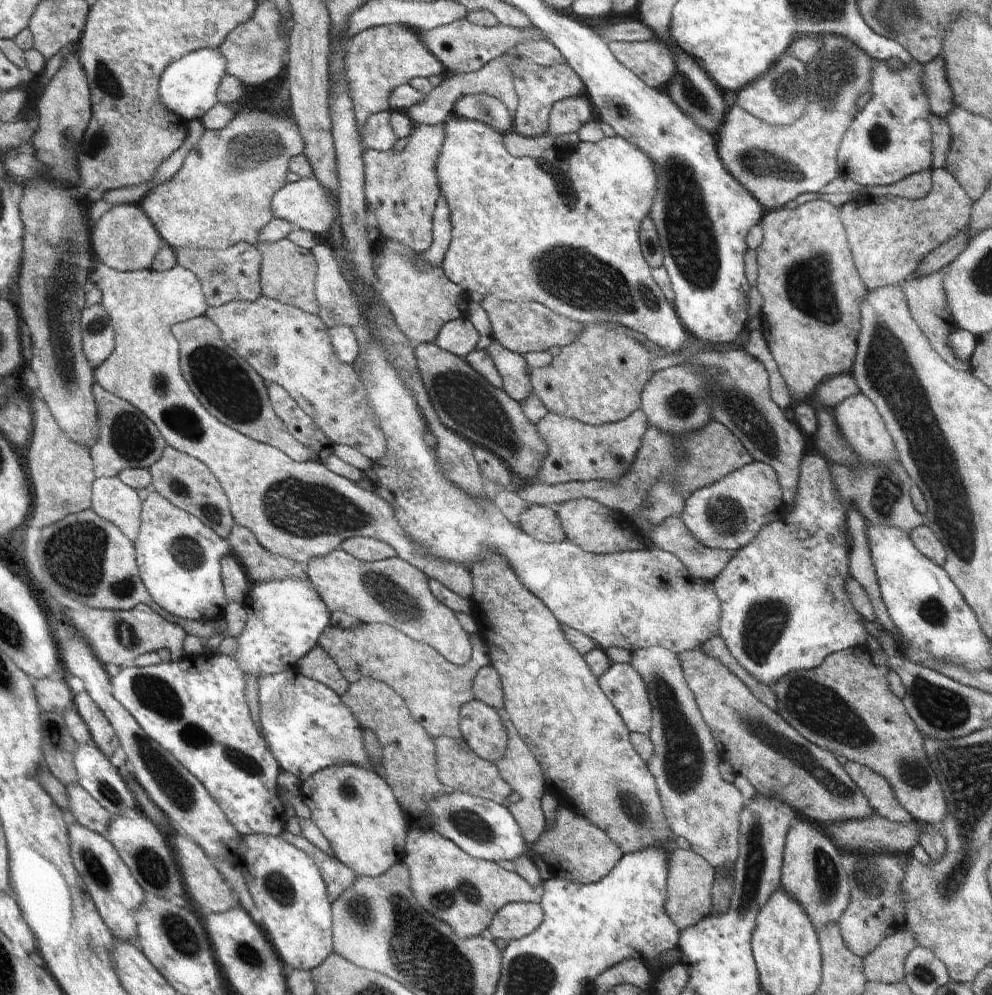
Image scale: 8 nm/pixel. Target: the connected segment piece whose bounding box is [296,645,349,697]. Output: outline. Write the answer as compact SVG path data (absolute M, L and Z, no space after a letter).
M316 645L306 656L298 659L296 670L329 686L339 697L348 690L349 682L340 672L334 659L320 645Z

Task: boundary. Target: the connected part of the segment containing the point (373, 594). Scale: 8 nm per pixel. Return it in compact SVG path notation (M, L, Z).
M338 548L327 555L314 557L307 564L307 578L330 612L345 612L361 623L386 623L414 640L432 645L449 663L459 667L468 664L473 653L470 634L464 631L454 614L464 612L472 616L469 599L428 578L398 556L369 563L358 561Z

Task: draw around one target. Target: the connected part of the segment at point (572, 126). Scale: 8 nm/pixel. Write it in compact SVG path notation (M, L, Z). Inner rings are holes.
M586 94L558 101L549 112L550 136L576 133L592 116L592 108Z

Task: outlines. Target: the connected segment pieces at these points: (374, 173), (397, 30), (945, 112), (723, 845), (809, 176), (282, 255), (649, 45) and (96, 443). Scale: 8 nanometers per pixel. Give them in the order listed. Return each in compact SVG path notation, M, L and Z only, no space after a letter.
M415 125L410 141L402 151L365 149L361 154L368 212L373 215L372 221L380 230L381 238L400 241L418 254L427 251L433 241L433 212L441 195L435 162L447 125Z
M390 23L361 30L351 38L343 58L344 76L353 102L355 123L358 128L361 129L366 124L370 115L391 110L389 98L396 87L408 85L416 77L428 78L428 76L441 75L444 72L445 66L436 58L435 54L429 51L417 32L406 25Z
M938 56L923 66L924 90L929 100L931 114L947 117L955 107L954 93L947 79L945 60Z
M648 647L633 652L629 662L646 683L651 704L651 729L649 737L653 742L653 757L647 767L655 778L663 811L676 837L686 839L692 851L705 858L715 869L725 863L734 863L739 855L739 820L744 810L744 797L733 785L722 778L718 763L722 760L714 737L704 722L694 695L688 688L677 654L664 647Z
M824 36L824 46L822 50L817 52L817 55L814 57L814 60L809 63L807 66L807 83L808 83L808 96L806 112L799 117L798 120L795 120L791 125L769 125L764 121L761 121L759 118L752 116L749 112L742 110L737 104L733 108L728 110L724 115L722 124L717 130L716 134L716 146L717 153L720 157L720 160L723 162L723 165L728 169L728 172L740 183L744 185L745 189L748 189L748 192L752 193L752 196L755 196L755 199L763 206L767 211L773 211L776 209L781 209L790 202L798 198L800 194L812 194L812 192L819 192L820 188L824 188L826 184L832 182L834 178L839 176L839 164L837 163L837 152L840 148L843 136L845 131L848 130L850 122L856 116L856 99L860 97L864 92L868 92L869 86L872 84L869 74L871 73L871 60L865 52L858 48L851 40L841 36Z
M290 239L275 243L258 243L254 246L261 254L260 282L262 295L275 301L295 306L304 312L317 315L320 312L315 295L317 262L310 249L296 246Z
M658 39L651 41L620 42L610 41L607 43L621 65L629 68L634 74L643 80L653 89L663 90L673 79L673 74L677 71L673 50L664 42Z
M98 383L93 384L93 395L97 405L97 434L89 446L93 460L95 478L118 477L126 469L149 469L160 460L167 442L158 427L134 405L119 396L104 390Z

